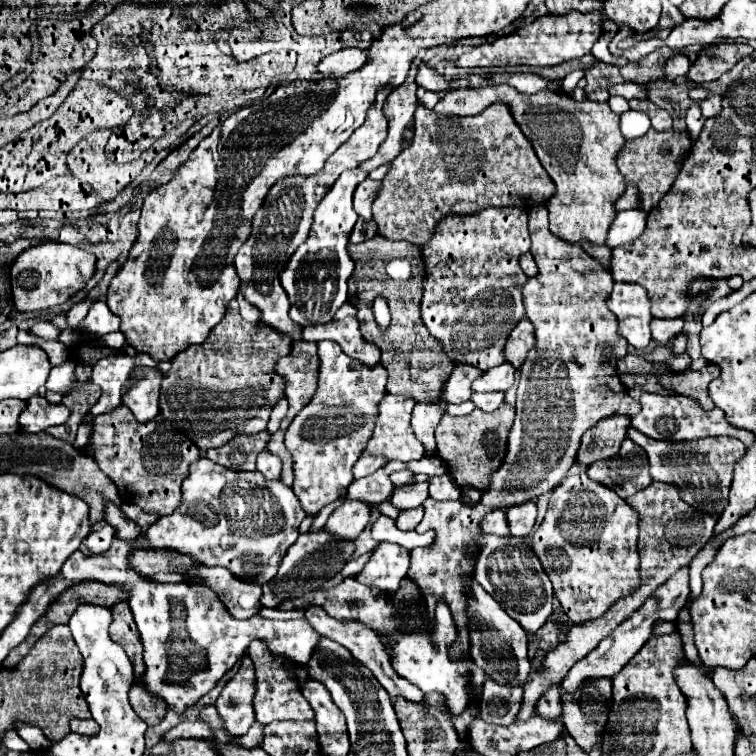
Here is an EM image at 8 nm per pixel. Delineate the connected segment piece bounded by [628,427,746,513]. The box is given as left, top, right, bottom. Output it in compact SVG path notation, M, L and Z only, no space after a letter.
M628 429L628 437L638 443L650 459L650 477L668 485L676 485L682 493L682 501L694 505L694 509L704 513L720 513L728 505L728 489L732 483L734 463L746 453L742 441L734 437L706 437L700 441L652 441L636 429Z

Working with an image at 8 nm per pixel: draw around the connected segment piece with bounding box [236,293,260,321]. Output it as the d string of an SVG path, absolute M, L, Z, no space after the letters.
M240 293L236 295L236 299L238 299L238 303L240 303L240 315L242 315L246 321L260 321L260 311L258 311L254 305L250 305L244 297L240 297Z

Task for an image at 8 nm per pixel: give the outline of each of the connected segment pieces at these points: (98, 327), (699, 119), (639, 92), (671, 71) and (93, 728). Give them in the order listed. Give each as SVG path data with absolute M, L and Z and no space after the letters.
M96 301L90 307L86 319L78 325L78 329L88 337L102 337L110 331L116 331L118 325L120 325L120 319L108 309L108 305L104 301Z
M692 103L692 105L690 105L690 109L686 111L686 127L688 127L688 133L690 133L692 141L696 141L696 137L698 137L698 133L700 133L700 129L702 129L702 125L704 125L704 121L706 121L706 117L702 115L700 105Z
M626 81L626 83L620 83L620 85L614 85L610 87L610 93L612 95L622 95L624 99L646 99L646 85L640 85L640 83L632 83L632 81Z
M674 55L672 59L668 59L668 63L664 67L666 69L666 77L668 79L674 79L678 75L686 75L690 66L691 63L687 55Z
M72 717L70 729L72 729L74 733L80 733L80 735L92 735L92 733L98 731L98 723L92 721L92 719L78 719L78 717Z

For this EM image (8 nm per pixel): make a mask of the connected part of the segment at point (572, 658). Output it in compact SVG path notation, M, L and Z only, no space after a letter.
M650 573L650 581L642 581L642 577L640 577L640 585L628 597L620 597L620 601L616 601L616 605L612 605L612 609L608 609L608 613L604 613L604 617L598 617L598 621L584 621L580 625L570 625L570 629L566 633L566 641L558 643L558 647L552 649L544 657L542 667L532 677L528 677L528 685L524 685L524 701L522 701L518 719L528 721L532 717L532 713L534 713L534 707L536 707L538 697L544 693L544 687L560 687L560 681L564 681L564 673L568 673L568 669L572 669L572 665L576 661L584 659L592 649L596 649L598 643L604 637L608 637L612 633L612 629L616 629L624 619L628 619L646 601L646 597L654 589L656 589L656 581L652 581L652 573Z

